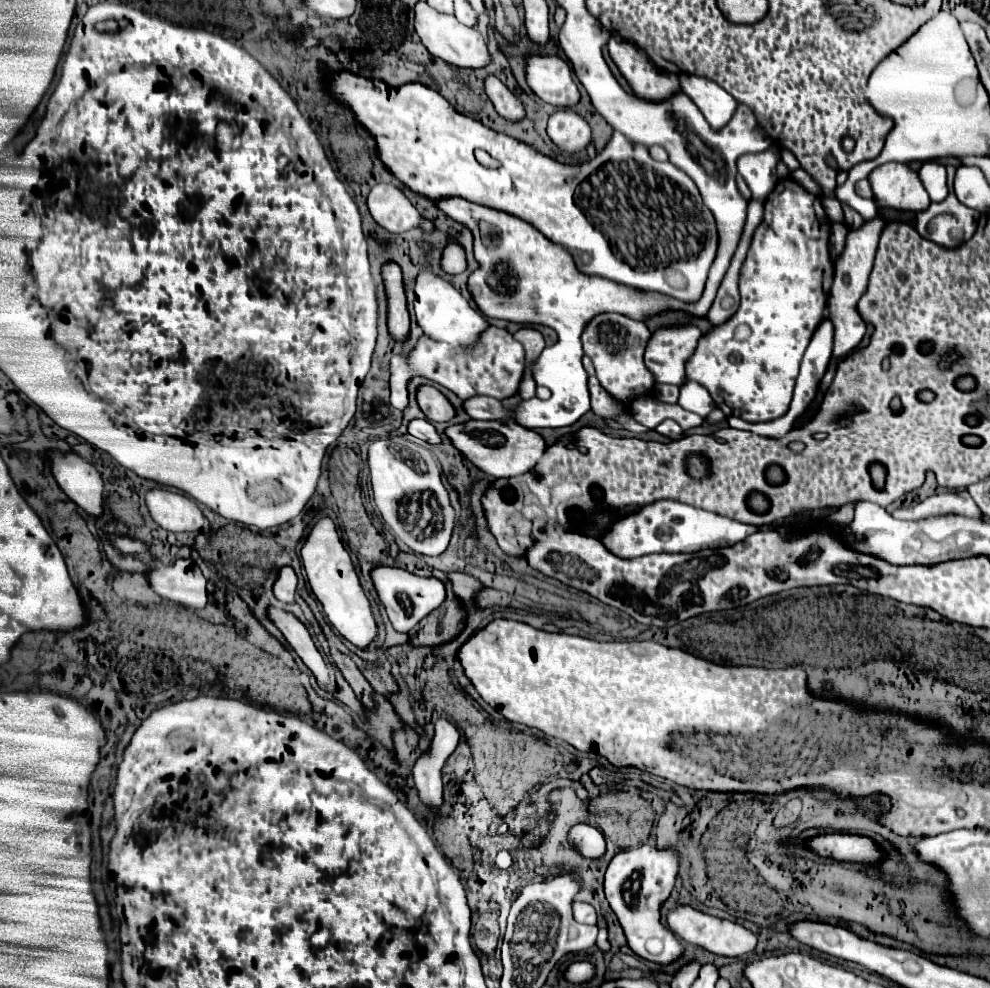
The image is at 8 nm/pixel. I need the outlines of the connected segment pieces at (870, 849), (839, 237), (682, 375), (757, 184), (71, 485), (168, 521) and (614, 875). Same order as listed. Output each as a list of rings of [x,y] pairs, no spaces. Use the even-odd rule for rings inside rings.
[[[824,834],[808,842],[810,848],[820,856],[830,856],[836,860],[854,860],[876,864],[882,858],[882,850],[872,838],[850,836],[850,834]]]
[[[834,224],[832,226],[832,234],[830,234],[830,258],[836,266],[840,254],[842,254],[842,248],[844,248],[844,238],[846,238],[846,228],[842,224]]]
[[[696,326],[666,328],[652,334],[644,362],[656,376],[656,382],[682,386],[686,384],[686,362],[694,354],[700,340],[700,330]]]
[[[776,150],[744,154],[738,158],[738,172],[744,176],[746,184],[750,186],[752,196],[766,198],[774,190],[778,182],[776,162],[778,162]]]
[[[74,452],[50,456],[52,476],[64,494],[86,514],[102,518],[104,514],[104,482],[100,472]]]
[[[156,488],[146,494],[146,506],[154,522],[168,532],[200,532],[204,516],[192,498],[168,488]]]
[[[642,844],[634,850],[622,850],[618,852],[608,870],[604,880],[604,892],[606,900],[610,902],[610,908],[618,916],[618,922],[628,938],[628,946],[634,954],[640,958],[668,966],[682,958],[684,948],[674,932],[670,932],[662,922],[660,908],[670,898],[670,892],[674,888],[678,874],[678,856],[672,850],[656,850],[652,844]],[[632,888],[638,888],[636,894]]]

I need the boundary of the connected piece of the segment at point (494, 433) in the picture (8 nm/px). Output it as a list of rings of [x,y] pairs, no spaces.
[[[468,420],[466,424],[450,422],[446,436],[452,440],[456,450],[464,458],[468,458],[482,472],[496,478],[512,478],[512,476],[530,472],[546,450],[544,440],[536,430],[526,430],[514,422],[508,422],[508,424],[506,422],[480,422],[480,420]]]

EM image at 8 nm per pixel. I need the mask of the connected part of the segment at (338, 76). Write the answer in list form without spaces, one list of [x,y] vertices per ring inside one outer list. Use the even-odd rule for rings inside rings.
[[[336,72],[332,76],[332,82],[330,82],[330,90],[334,94],[334,98],[346,106],[352,108],[352,112],[356,114],[356,118],[362,122],[364,128],[368,128],[368,132],[376,138],[376,148],[378,148],[378,154],[382,158],[382,162],[390,168],[390,172],[400,180],[404,182],[410,190],[430,198],[430,200],[444,200],[444,198],[452,198],[452,196],[460,196],[460,198],[466,198],[470,202],[476,202],[476,204],[482,204],[482,206],[488,206],[488,208],[496,208],[496,210],[502,210],[502,212],[508,212],[512,216],[518,216],[522,220],[526,220],[528,224],[532,224],[534,228],[538,228],[550,242],[554,244],[562,244],[564,248],[572,250],[574,254],[580,256],[580,260],[584,262],[586,266],[586,272],[590,274],[598,274],[598,276],[604,276],[604,278],[610,278],[614,282],[622,282],[622,284],[628,284],[628,286],[636,286],[640,290],[652,290],[652,292],[662,292],[662,294],[668,294],[668,296],[674,296],[682,302],[694,302],[700,298],[702,290],[704,290],[704,282],[708,278],[708,270],[716,258],[716,250],[718,250],[718,230],[716,230],[716,224],[714,224],[714,216],[712,212],[702,204],[702,198],[700,198],[700,192],[696,188],[696,184],[688,178],[688,174],[684,174],[680,168],[676,168],[674,164],[670,162],[656,162],[650,154],[648,154],[648,148],[646,146],[634,146],[632,142],[628,142],[620,132],[614,132],[612,138],[608,140],[608,144],[604,146],[604,150],[600,154],[596,154],[596,158],[584,162],[582,166],[580,164],[560,164],[556,160],[552,160],[550,156],[544,156],[542,152],[534,150],[532,146],[524,144],[524,142],[518,142],[516,138],[512,136],[506,136],[506,134],[500,134],[500,132],[494,132],[490,128],[486,128],[482,122],[474,120],[474,118],[468,118],[460,112],[454,110],[454,106],[442,98],[438,92],[430,90],[428,86],[424,84],[404,84],[400,88],[390,88],[386,86],[382,80],[368,80],[368,78],[362,78],[362,76],[356,76],[356,74],[350,74],[350,72]],[[474,150],[486,150],[492,158],[500,160],[502,166],[500,168],[486,168],[482,166],[476,158],[474,158]]]

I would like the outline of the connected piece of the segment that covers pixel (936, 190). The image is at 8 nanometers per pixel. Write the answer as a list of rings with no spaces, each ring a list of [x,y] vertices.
[[[924,162],[924,166],[918,172],[932,202],[942,202],[948,196],[946,168],[940,162]]]

